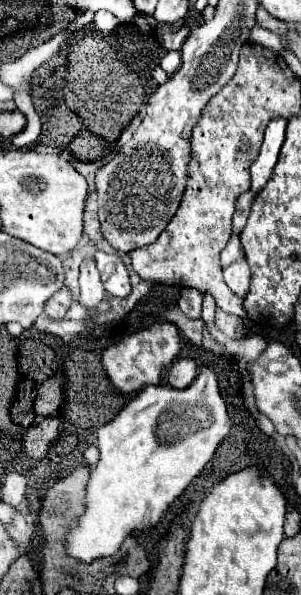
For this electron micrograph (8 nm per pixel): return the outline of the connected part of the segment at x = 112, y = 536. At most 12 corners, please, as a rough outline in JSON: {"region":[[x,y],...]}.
{"region":[[212,368],[144,388],[98,428],[90,564],[154,528],[232,422]]}

